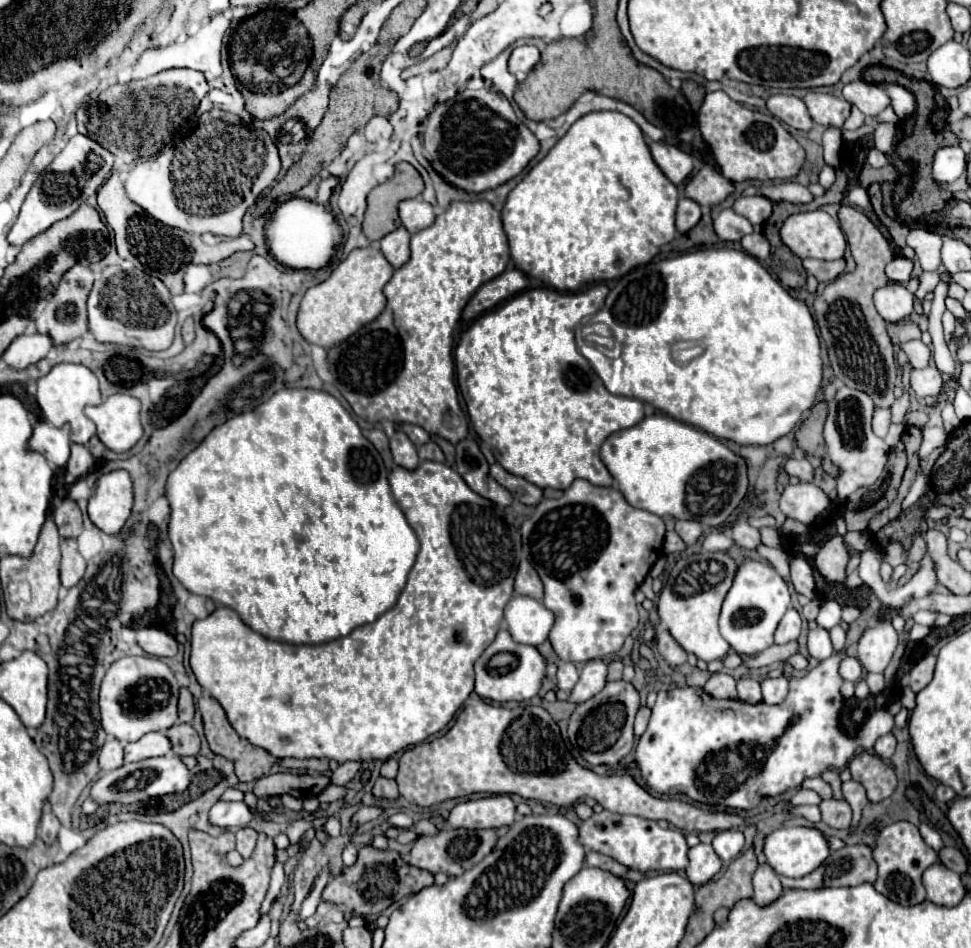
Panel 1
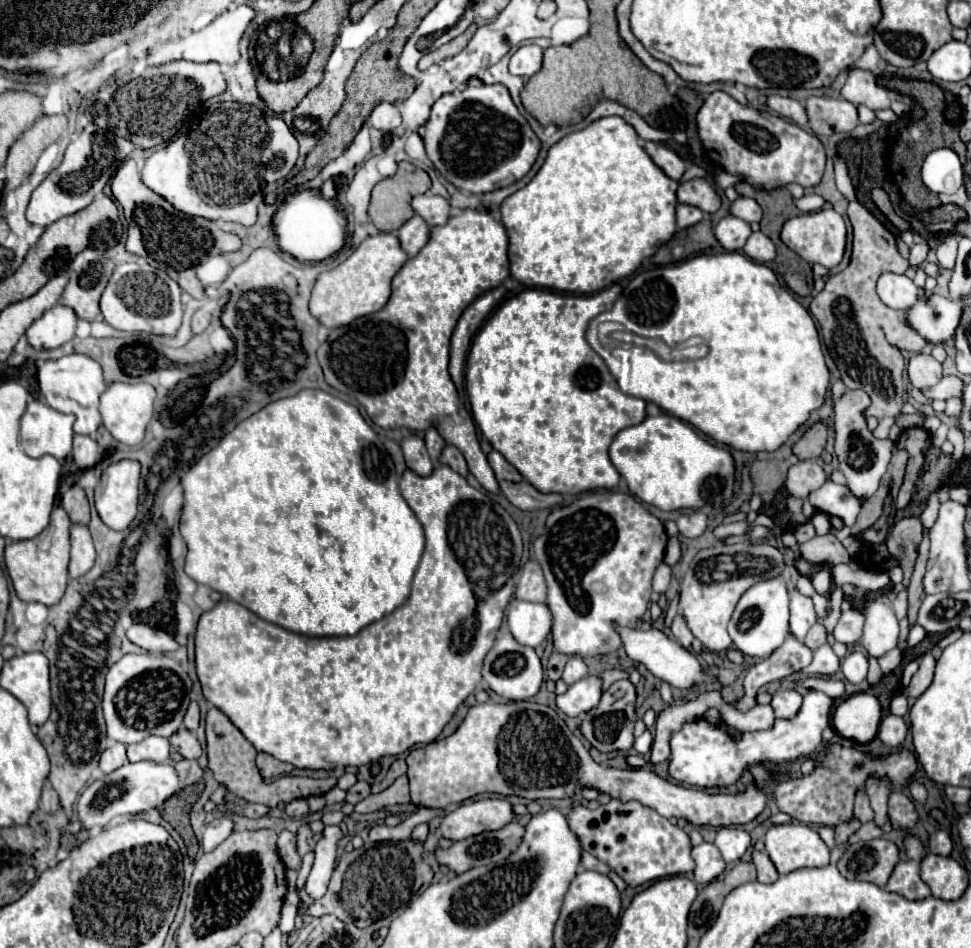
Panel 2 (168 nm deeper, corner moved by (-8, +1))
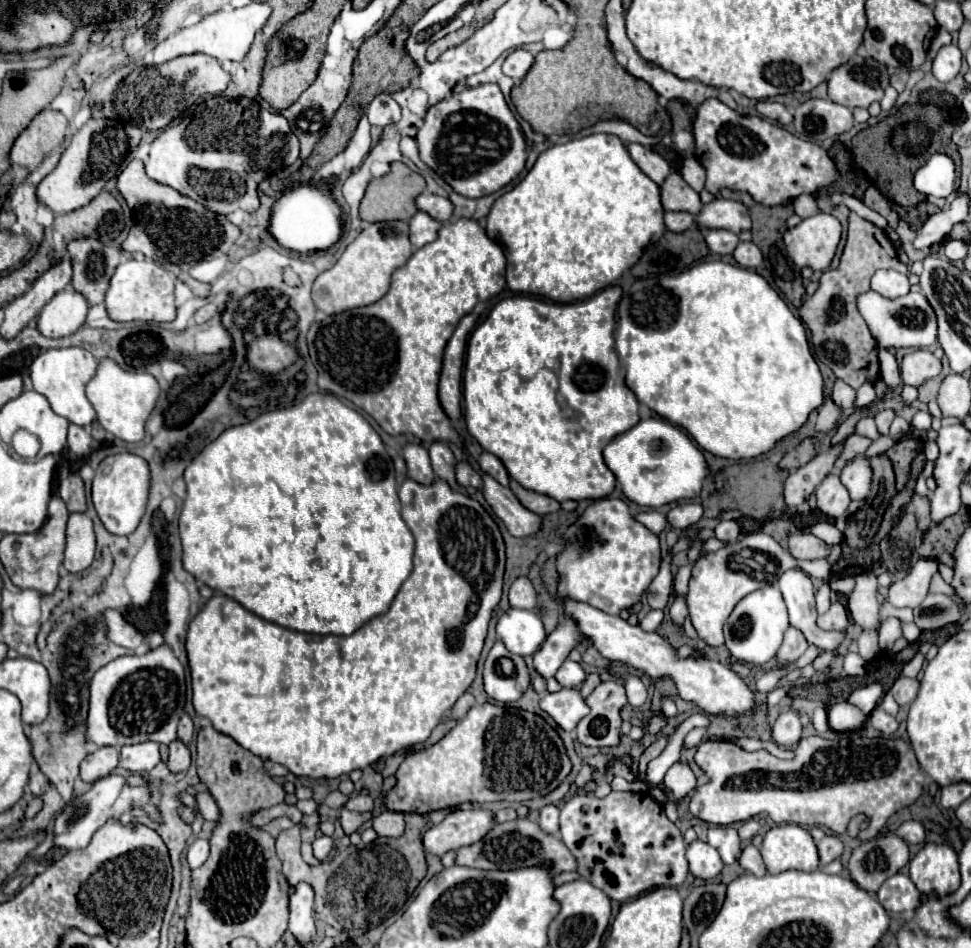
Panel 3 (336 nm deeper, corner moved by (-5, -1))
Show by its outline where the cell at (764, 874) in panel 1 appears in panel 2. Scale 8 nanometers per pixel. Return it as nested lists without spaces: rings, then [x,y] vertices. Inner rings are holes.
[[[753,851],[753,863],[757,867],[757,879],[761,879],[761,883],[773,883],[779,877],[779,873],[767,853]]]

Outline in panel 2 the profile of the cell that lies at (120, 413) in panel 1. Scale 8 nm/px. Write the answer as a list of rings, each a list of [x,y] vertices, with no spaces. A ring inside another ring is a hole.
[[[111,383],[101,393],[101,417],[105,429],[125,445],[139,445],[145,437],[145,427],[153,417],[153,399],[155,389],[149,383]]]

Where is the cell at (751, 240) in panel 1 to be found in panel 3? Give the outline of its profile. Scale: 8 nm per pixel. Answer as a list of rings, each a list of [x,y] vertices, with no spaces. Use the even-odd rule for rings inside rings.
[[[742,241],[734,251],[734,259],[746,269],[756,269],[764,261],[762,251],[752,241]]]

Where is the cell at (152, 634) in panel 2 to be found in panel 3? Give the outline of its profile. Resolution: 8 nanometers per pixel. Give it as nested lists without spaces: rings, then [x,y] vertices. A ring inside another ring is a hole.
[[[106,611],[104,621],[108,625],[108,639],[114,641],[116,645],[122,645],[126,649],[136,649],[146,643],[144,635],[130,623],[126,623],[118,611]]]

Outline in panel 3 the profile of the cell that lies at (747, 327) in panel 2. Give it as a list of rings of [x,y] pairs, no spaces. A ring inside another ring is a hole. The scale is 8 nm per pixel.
[[[722,260],[696,263],[678,275],[638,279],[618,305],[618,327],[614,332],[614,349],[622,361],[622,367],[626,363],[626,387],[638,397],[640,403],[648,405],[652,411],[656,411],[660,417],[668,419],[670,423],[686,429],[694,437],[694,441],[702,449],[710,451],[712,455],[728,457],[728,459],[748,459],[748,457],[758,457],[762,453],[768,453],[778,441],[798,431],[806,423],[810,411],[818,409],[824,401],[824,383],[822,383],[818,363],[812,357],[806,329],[802,321],[792,315],[792,311],[778,294],[760,273],[752,269],[744,269],[740,265],[724,263]]]

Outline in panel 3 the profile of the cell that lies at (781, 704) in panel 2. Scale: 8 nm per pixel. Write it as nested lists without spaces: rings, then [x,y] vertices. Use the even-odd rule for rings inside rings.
[[[788,707],[778,715],[772,727],[772,739],[780,745],[796,745],[800,737],[802,737],[802,723],[798,711],[794,707]]]

